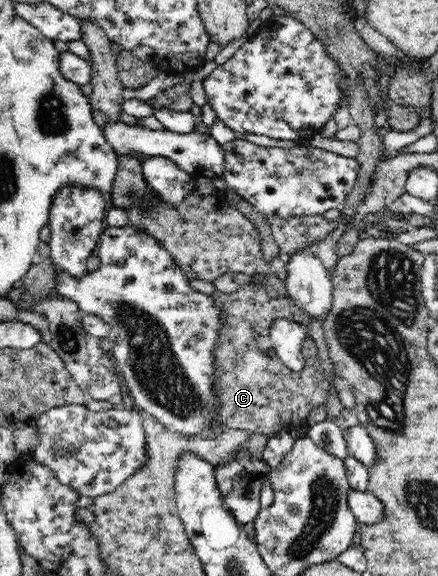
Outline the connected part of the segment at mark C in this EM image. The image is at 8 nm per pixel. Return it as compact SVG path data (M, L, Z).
M253 281L243 284L235 293L226 294L215 290L211 296L215 303L219 303L219 307L223 307L223 311L227 311L227 327L223 327L223 335L218 335L219 351L215 351L214 357L214 367L219 367L219 379L214 379L214 384L215 387L219 387L219 399L223 399L223 407L218 407L218 423L223 423L222 427L225 430L244 429L250 434L264 433L269 437L281 430L303 427L307 415L326 400L329 382L324 379L324 369L318 356L318 349L312 337L308 337L308 333L304 341L306 358L304 369L293 371L278 358L271 346L270 327L279 318L287 318L307 326L308 331L311 321L309 314L299 308L290 297L269 298L263 286Z

